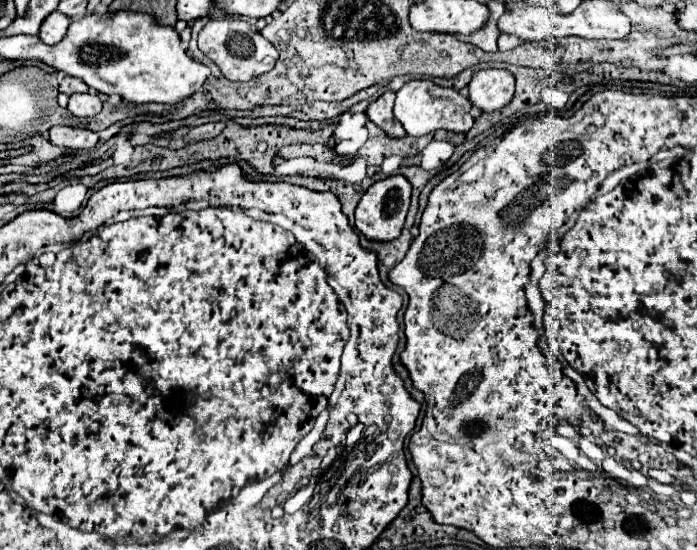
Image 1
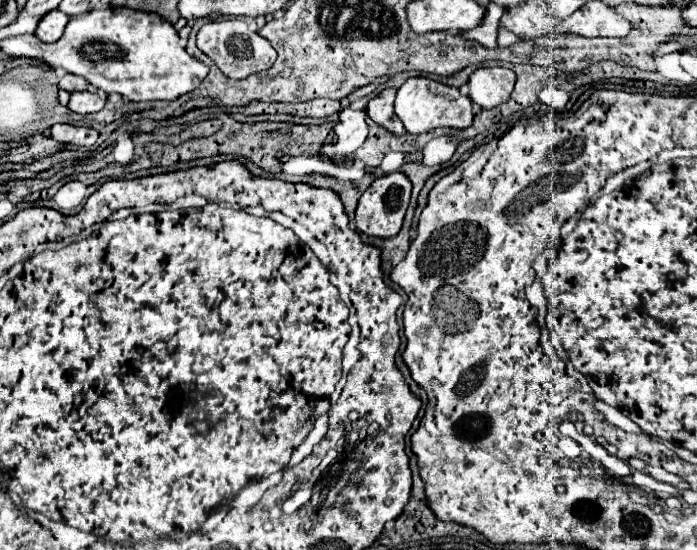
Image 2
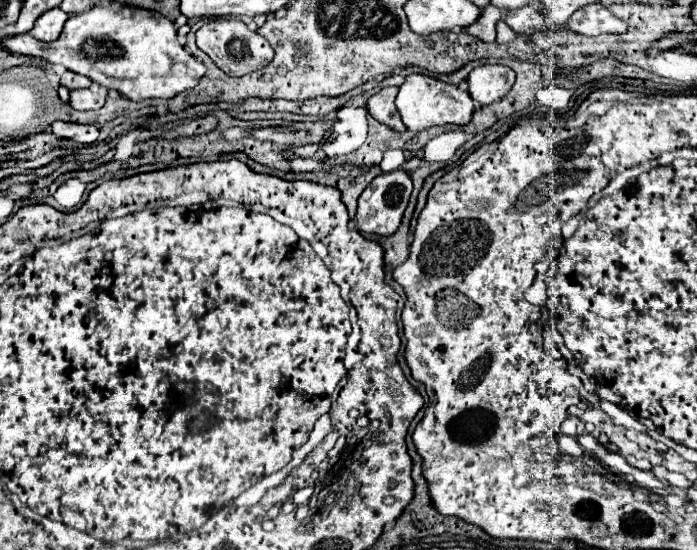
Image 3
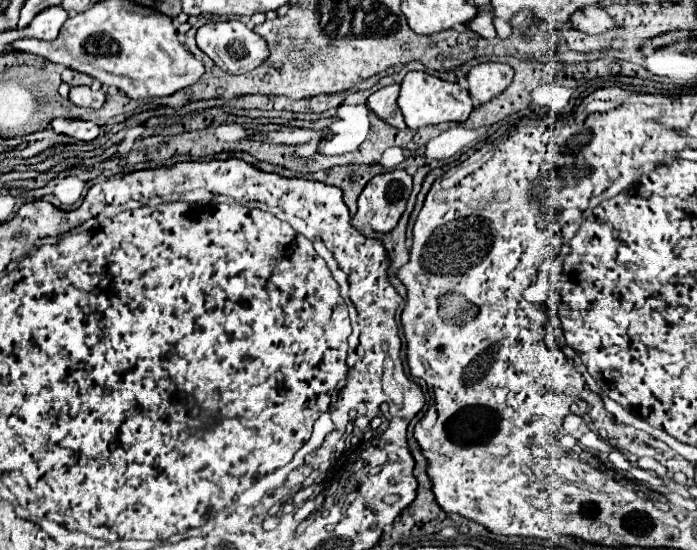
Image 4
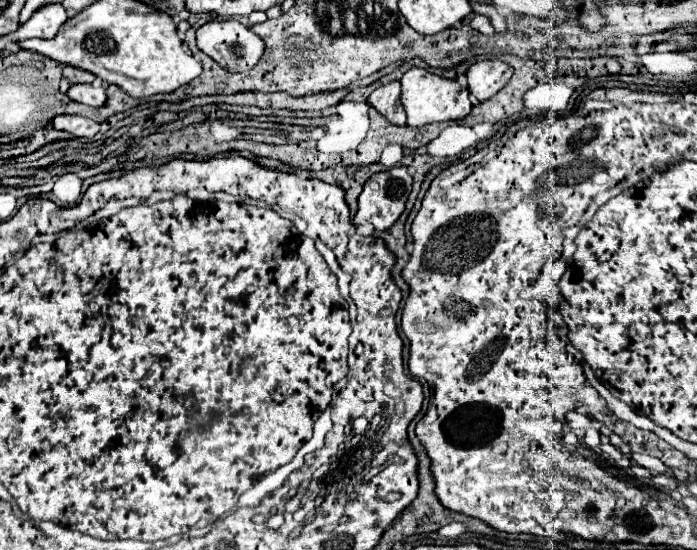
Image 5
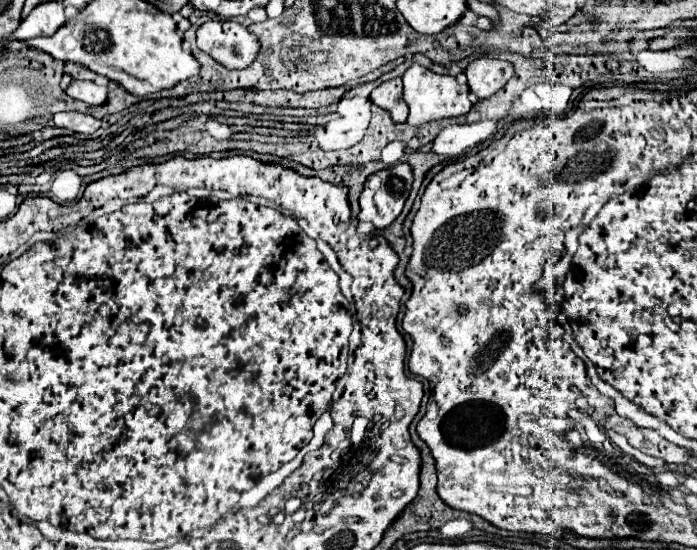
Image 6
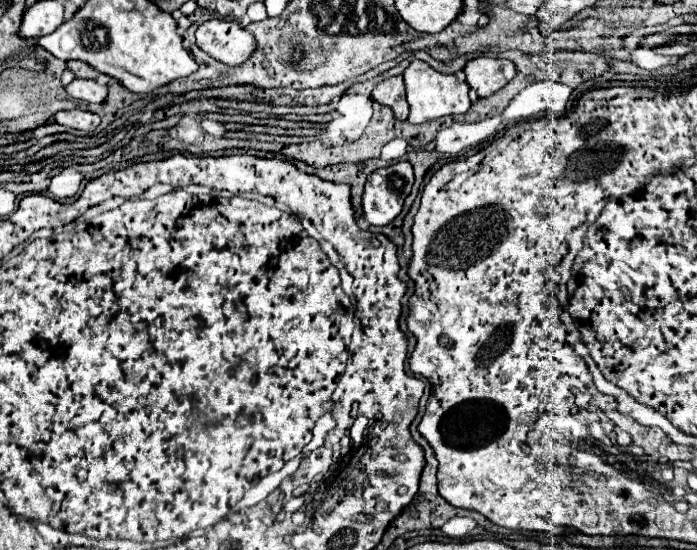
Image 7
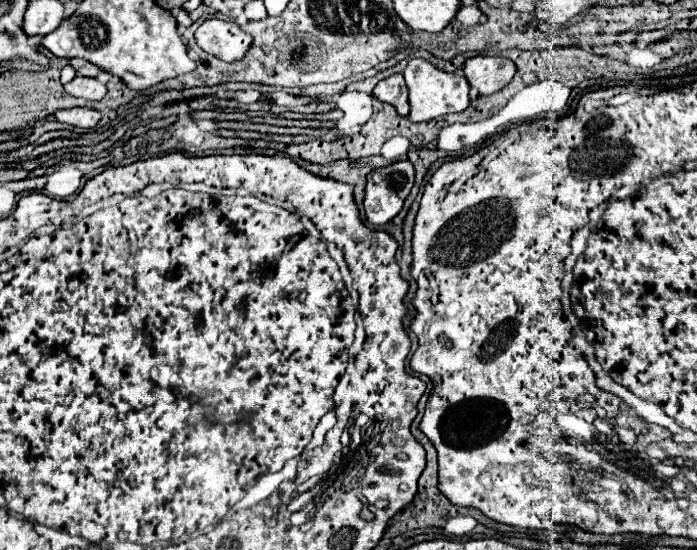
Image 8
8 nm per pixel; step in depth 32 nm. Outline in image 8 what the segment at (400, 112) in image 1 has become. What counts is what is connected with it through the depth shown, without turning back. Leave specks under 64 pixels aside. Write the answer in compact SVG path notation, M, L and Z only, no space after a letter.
M412 58L408 62L408 66L404 70L404 80L408 86L408 102L410 102L408 118L412 122L426 122L426 120L434 120L444 114L464 112L470 104L470 98L468 98L470 86L468 86L466 78L460 78L454 72L442 72L422 58Z

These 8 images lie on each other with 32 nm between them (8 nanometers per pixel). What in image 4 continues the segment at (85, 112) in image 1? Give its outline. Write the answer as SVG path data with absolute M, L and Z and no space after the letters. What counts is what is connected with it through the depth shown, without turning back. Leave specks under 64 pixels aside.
M76 86L70 88L70 102L74 106L82 106L82 108L100 108L104 104L104 90L96 90L90 86Z

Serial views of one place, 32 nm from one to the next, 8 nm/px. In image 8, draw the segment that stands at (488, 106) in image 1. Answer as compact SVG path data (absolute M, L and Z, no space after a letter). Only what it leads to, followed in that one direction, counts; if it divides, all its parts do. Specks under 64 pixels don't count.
M476 56L464 64L466 80L480 96L490 96L502 90L516 74L516 66L508 58L500 56Z

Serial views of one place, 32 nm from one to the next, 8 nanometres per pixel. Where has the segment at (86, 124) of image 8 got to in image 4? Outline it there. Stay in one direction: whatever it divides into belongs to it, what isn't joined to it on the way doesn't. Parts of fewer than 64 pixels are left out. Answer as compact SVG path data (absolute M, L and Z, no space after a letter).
M56 118L52 122L52 130L56 134L68 134L74 140L80 142L92 142L98 138L100 128L94 122L84 122L84 120L64 120L64 118Z

